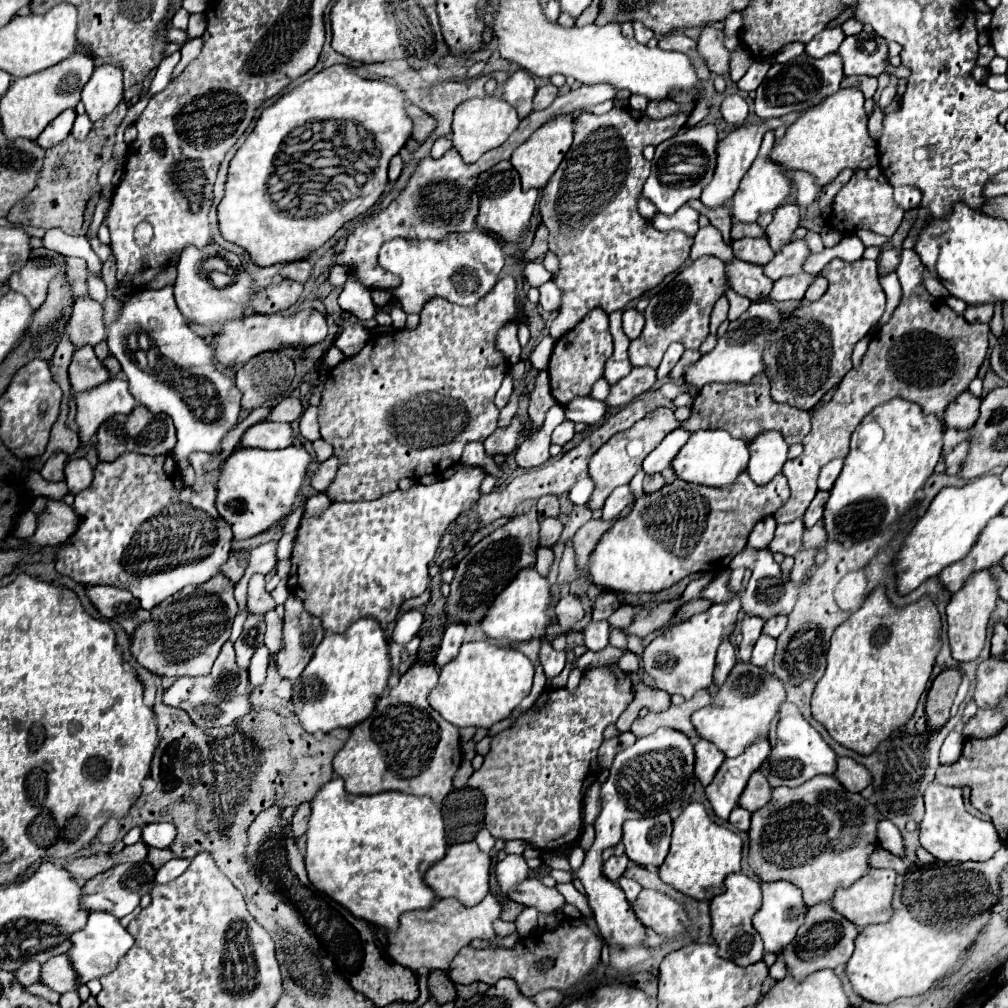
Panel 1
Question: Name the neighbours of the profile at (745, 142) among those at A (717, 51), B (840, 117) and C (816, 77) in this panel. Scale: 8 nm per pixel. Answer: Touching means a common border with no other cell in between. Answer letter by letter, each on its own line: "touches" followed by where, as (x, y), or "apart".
A: apart
B: touches (796, 119)
C: touches (784, 115)

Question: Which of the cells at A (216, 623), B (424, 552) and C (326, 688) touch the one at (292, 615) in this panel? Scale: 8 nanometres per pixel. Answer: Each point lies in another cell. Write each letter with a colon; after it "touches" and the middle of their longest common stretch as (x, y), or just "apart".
A: apart
B: touches (309, 612)
C: touches (310, 659)

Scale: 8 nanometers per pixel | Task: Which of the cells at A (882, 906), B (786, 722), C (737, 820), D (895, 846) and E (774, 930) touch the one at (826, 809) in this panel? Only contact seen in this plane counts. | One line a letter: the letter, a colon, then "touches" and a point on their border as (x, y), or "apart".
A: touches (850, 885)
B: touches (804, 783)
C: touches (750, 821)
D: touches (876, 833)
E: touches (789, 883)

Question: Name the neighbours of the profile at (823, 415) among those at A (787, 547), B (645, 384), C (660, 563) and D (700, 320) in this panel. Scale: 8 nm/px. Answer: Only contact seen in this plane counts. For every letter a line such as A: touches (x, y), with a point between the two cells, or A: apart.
A: touches (790, 521)
B: apart
C: touches (789, 491)
D: apart

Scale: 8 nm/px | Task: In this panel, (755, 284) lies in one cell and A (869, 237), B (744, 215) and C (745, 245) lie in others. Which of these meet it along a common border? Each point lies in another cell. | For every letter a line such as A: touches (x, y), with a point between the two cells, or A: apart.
A: apart
B: apart
C: touches (748, 261)

